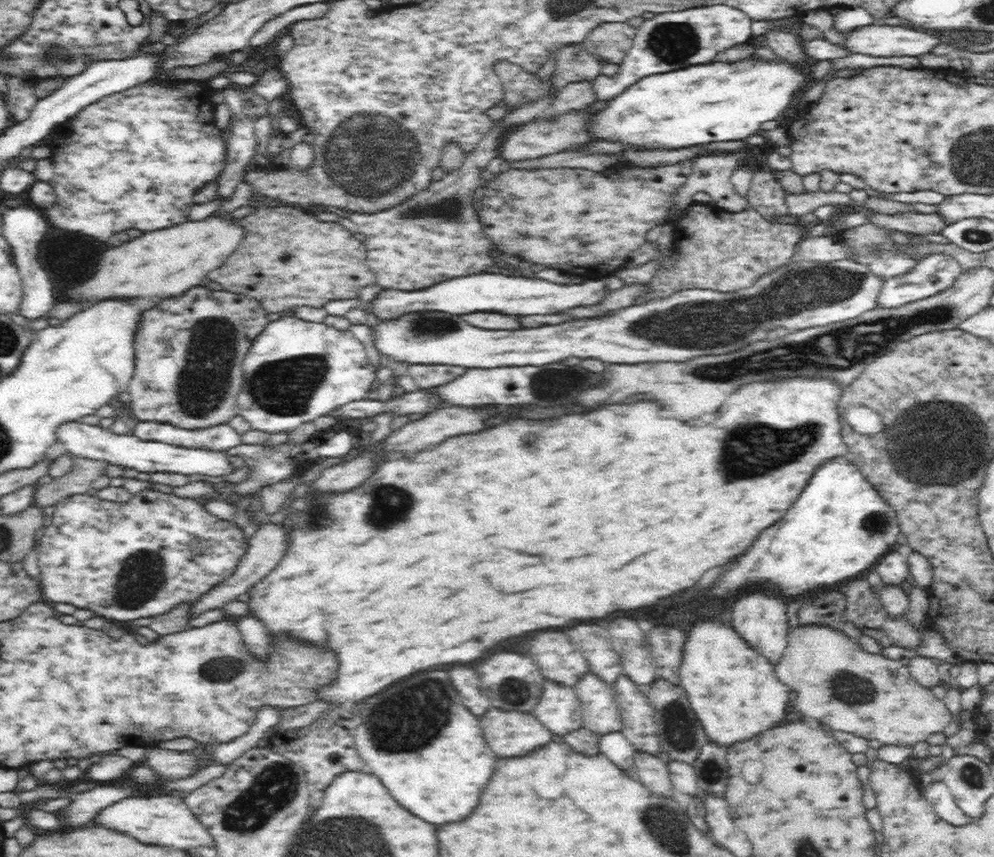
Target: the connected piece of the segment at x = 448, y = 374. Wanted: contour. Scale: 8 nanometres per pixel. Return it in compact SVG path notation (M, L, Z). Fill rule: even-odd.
M408 366L408 376L418 384L418 389L434 389L438 386L448 384L463 376L467 368L462 366Z

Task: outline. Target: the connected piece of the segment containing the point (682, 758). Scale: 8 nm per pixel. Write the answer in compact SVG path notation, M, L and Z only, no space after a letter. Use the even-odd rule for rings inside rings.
M661 678L654 681L654 684L640 686L639 689L654 707L656 722L658 724L664 722L664 730L668 730L668 734L664 734L664 752L668 754L668 758L674 762L692 765L709 741L704 736L705 733L701 728L700 722L697 722L685 690L680 685L674 686Z

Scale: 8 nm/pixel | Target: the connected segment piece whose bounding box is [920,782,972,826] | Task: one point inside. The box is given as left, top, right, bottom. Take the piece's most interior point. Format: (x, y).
(940, 798)

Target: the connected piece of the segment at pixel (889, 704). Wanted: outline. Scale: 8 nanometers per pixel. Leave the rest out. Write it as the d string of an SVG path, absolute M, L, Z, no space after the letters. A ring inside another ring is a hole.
M810 624L790 630L775 671L796 692L792 709L824 728L852 733L878 746L912 748L932 734L944 733L953 720L944 701L922 687L900 659L866 652L842 631Z

